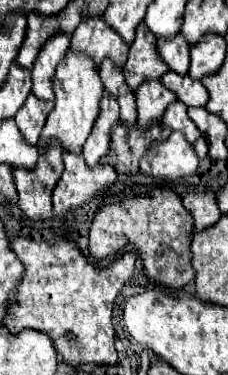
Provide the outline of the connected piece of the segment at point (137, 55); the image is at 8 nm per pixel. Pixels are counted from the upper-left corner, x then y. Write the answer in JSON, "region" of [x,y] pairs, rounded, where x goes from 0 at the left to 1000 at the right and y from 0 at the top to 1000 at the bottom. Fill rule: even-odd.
{"region":[[[614,61],[596,72],[596,104],[570,125],[561,163],[544,173],[553,221],[579,243],[596,243],[632,211],[702,211],[719,189],[737,189],[737,173],[711,168],[684,136],[684,93],[667,93],[640,61]]]}

